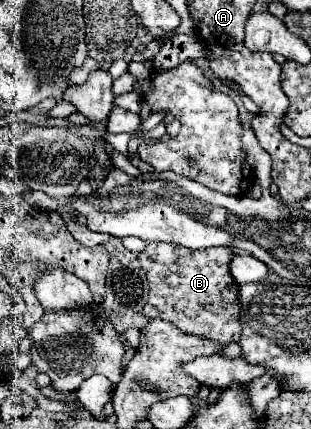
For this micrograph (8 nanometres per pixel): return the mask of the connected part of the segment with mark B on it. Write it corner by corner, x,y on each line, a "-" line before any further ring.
152,242
138,254
150,284
150,296
144,306
148,320
160,318
172,322
186,334
218,340
222,344
238,342
240,338
240,302
238,284
230,276
230,248
190,250
184,246

